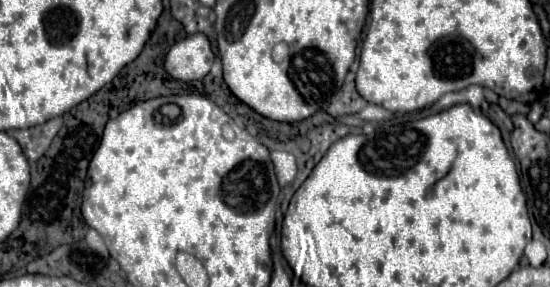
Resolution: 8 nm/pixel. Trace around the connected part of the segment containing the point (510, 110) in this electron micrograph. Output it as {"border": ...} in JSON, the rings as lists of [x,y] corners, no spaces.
{"border":[[[501,97],[498,104],[510,116],[520,112],[526,115],[526,112],[530,111],[529,105],[518,102],[516,100],[508,100]]]}

